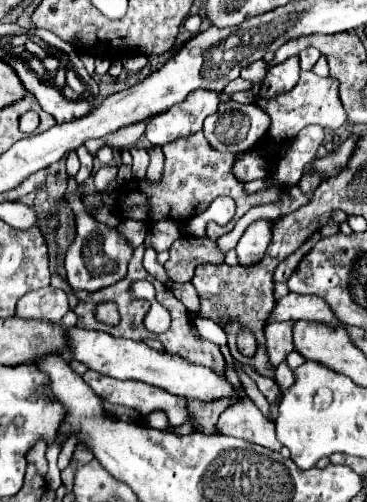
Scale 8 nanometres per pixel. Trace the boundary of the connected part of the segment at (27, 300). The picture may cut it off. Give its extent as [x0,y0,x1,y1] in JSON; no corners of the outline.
[16,286,70,322]

